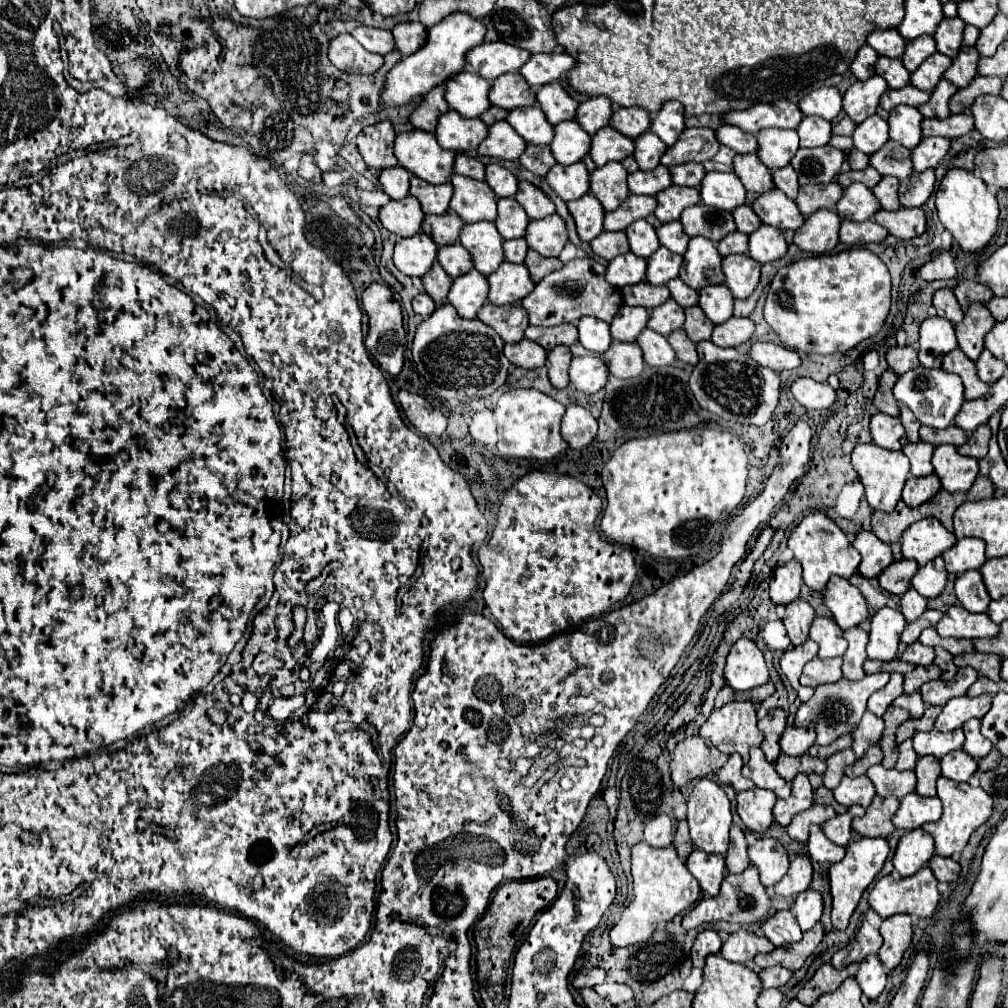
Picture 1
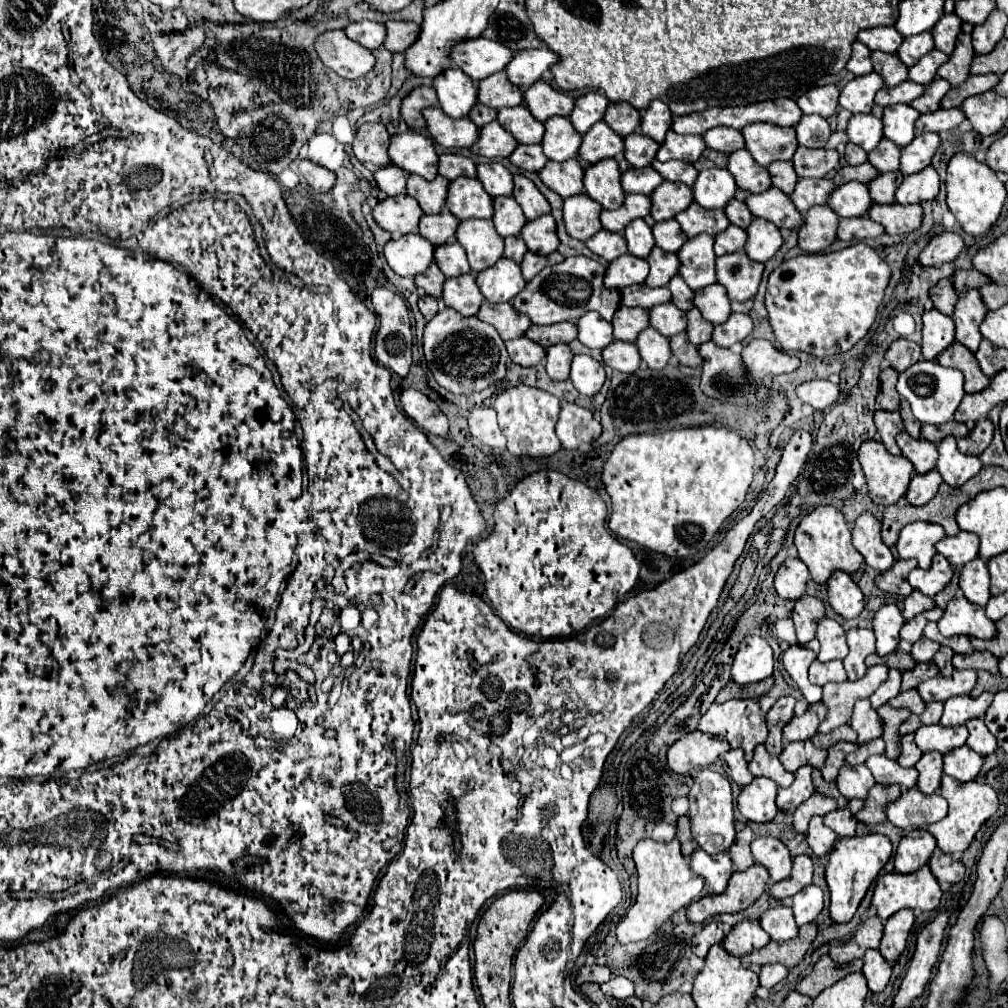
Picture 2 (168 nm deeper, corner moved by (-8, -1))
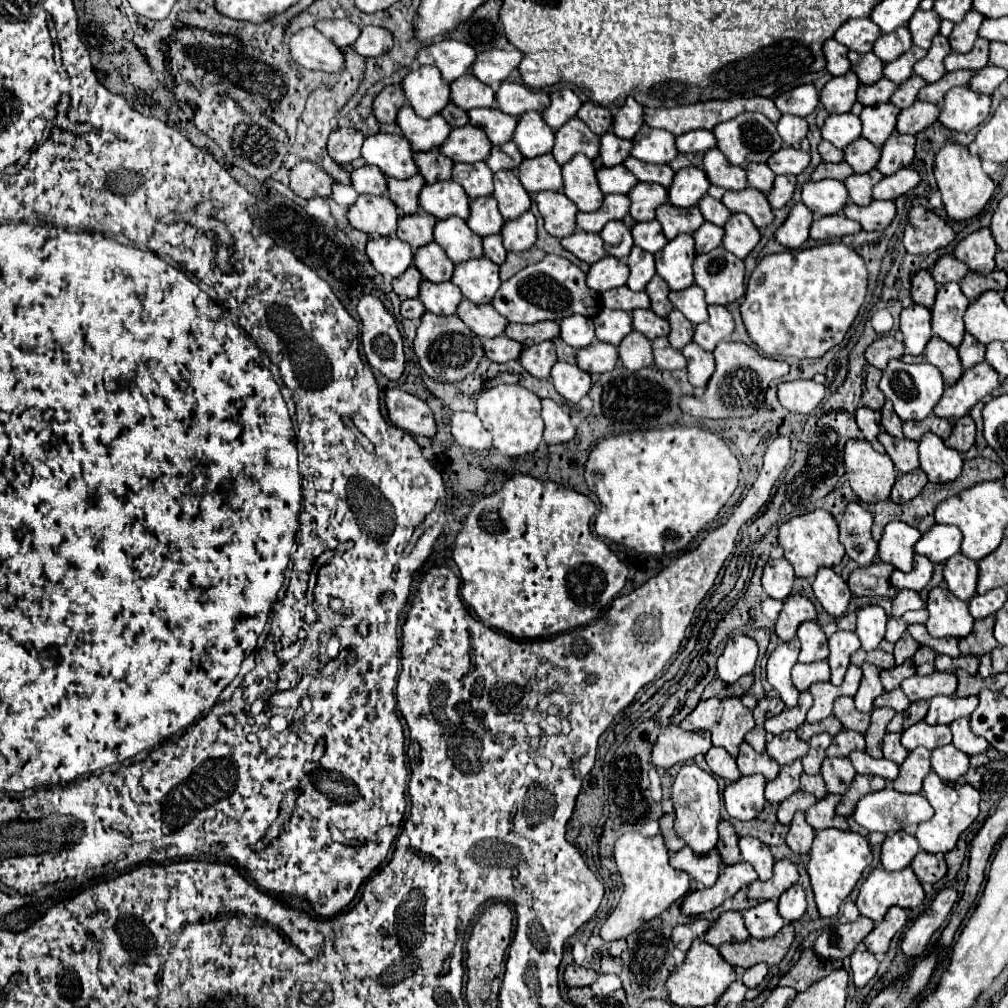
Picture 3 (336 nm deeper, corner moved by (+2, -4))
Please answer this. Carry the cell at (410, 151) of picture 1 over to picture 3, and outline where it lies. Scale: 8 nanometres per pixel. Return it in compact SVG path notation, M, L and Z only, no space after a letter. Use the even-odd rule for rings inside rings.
M398 134L368 136L362 146L366 164L378 166L388 178L408 178L418 174L410 142Z

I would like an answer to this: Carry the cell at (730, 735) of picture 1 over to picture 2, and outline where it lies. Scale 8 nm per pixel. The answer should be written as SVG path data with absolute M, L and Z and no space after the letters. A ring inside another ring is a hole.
M730 699L726 703L712 703L698 721L698 729L724 737L732 749L744 749L746 761L752 761L752 751L768 737L764 713L756 699Z

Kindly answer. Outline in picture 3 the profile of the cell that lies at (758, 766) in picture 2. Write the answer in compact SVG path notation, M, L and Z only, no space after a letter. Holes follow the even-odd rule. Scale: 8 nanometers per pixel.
M742 744L740 746L740 754L736 758L738 762L738 770L744 776L754 776L754 774L762 774L766 780L774 780L774 776L778 776L780 766L768 756L768 754L760 754L756 752L750 744Z

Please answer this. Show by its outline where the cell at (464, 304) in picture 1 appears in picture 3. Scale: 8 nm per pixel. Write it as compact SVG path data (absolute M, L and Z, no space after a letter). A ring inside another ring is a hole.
M424 280L420 284L420 296L418 298L426 306L428 312L450 316L450 314L456 314L458 304L462 302L464 296L462 296L460 288L452 282L434 284L434 282Z

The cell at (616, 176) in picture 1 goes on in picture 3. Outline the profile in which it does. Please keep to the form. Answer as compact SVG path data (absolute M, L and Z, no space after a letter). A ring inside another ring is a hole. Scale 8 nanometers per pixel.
M574 156L562 166L564 194L576 204L580 212L596 212L602 206L604 194L598 186L596 168L588 156Z

